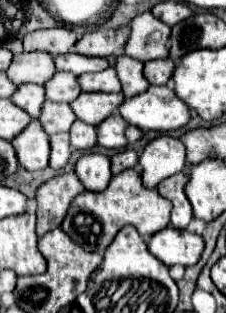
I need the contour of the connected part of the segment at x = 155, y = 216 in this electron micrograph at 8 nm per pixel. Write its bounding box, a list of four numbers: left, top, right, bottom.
[61,168,171,254]

